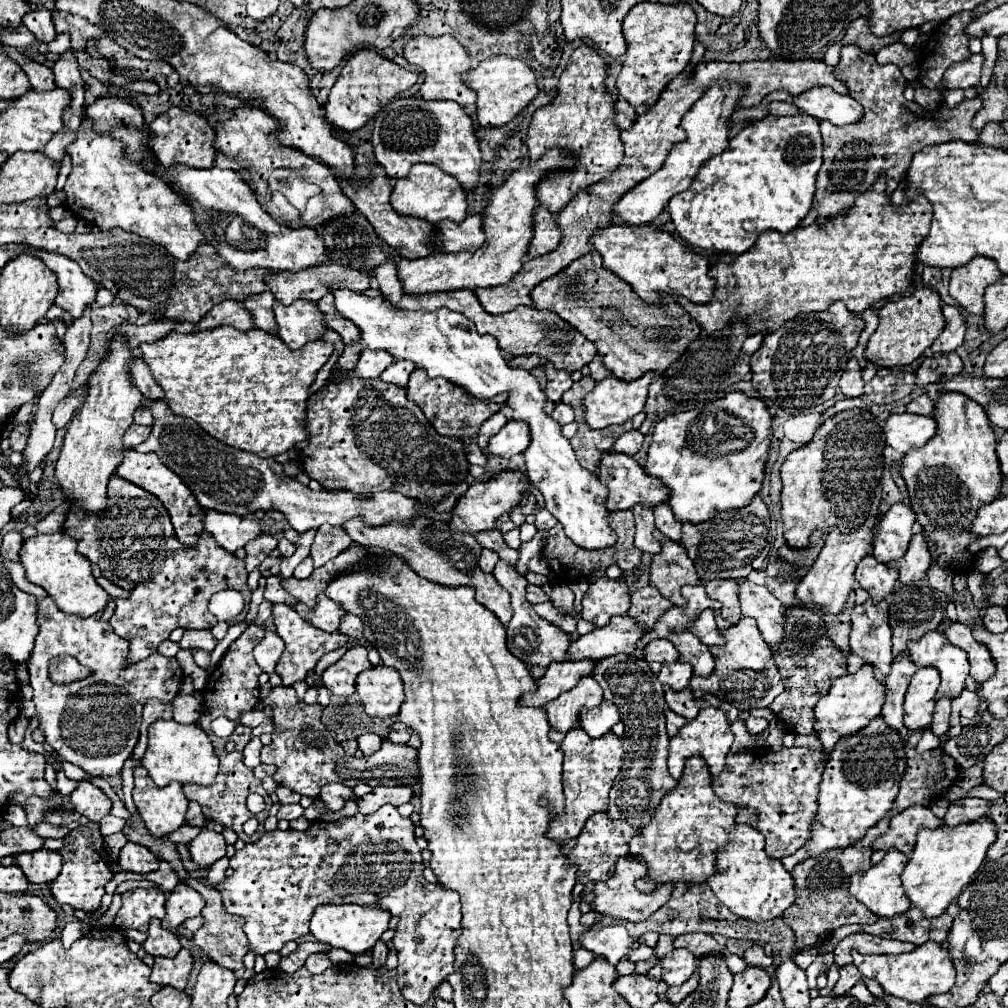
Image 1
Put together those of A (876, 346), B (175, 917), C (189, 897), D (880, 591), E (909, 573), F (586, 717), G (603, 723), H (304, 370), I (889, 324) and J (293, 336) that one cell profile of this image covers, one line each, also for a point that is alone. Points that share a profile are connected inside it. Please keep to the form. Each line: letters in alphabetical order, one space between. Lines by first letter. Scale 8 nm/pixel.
A I
B C
D
E
F G
H
J

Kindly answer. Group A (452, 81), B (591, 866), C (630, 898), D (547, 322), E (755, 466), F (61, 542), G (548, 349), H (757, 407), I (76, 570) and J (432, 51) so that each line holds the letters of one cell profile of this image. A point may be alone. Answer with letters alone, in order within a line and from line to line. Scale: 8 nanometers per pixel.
A J
B
C
D G
E H
F I

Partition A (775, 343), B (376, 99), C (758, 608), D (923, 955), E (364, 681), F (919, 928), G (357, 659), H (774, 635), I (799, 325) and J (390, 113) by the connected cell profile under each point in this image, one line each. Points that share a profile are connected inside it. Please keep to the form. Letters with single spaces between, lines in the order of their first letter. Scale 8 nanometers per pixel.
A I
B
C H
D
E
F
G
J

